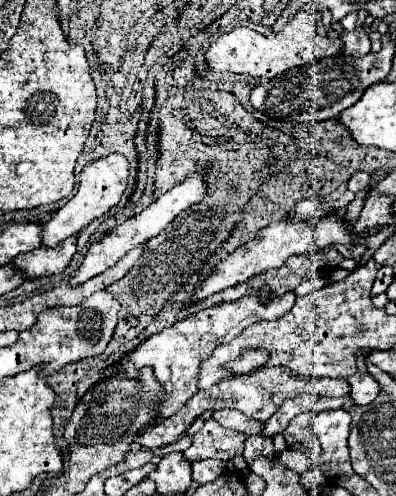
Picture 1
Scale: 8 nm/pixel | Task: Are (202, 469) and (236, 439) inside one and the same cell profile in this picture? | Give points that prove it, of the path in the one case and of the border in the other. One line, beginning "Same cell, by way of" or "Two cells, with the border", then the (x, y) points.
Two cells, with the border (192, 463), (196, 462), (197, 460), (204, 459), (219, 459), (223, 460), (226, 463)

